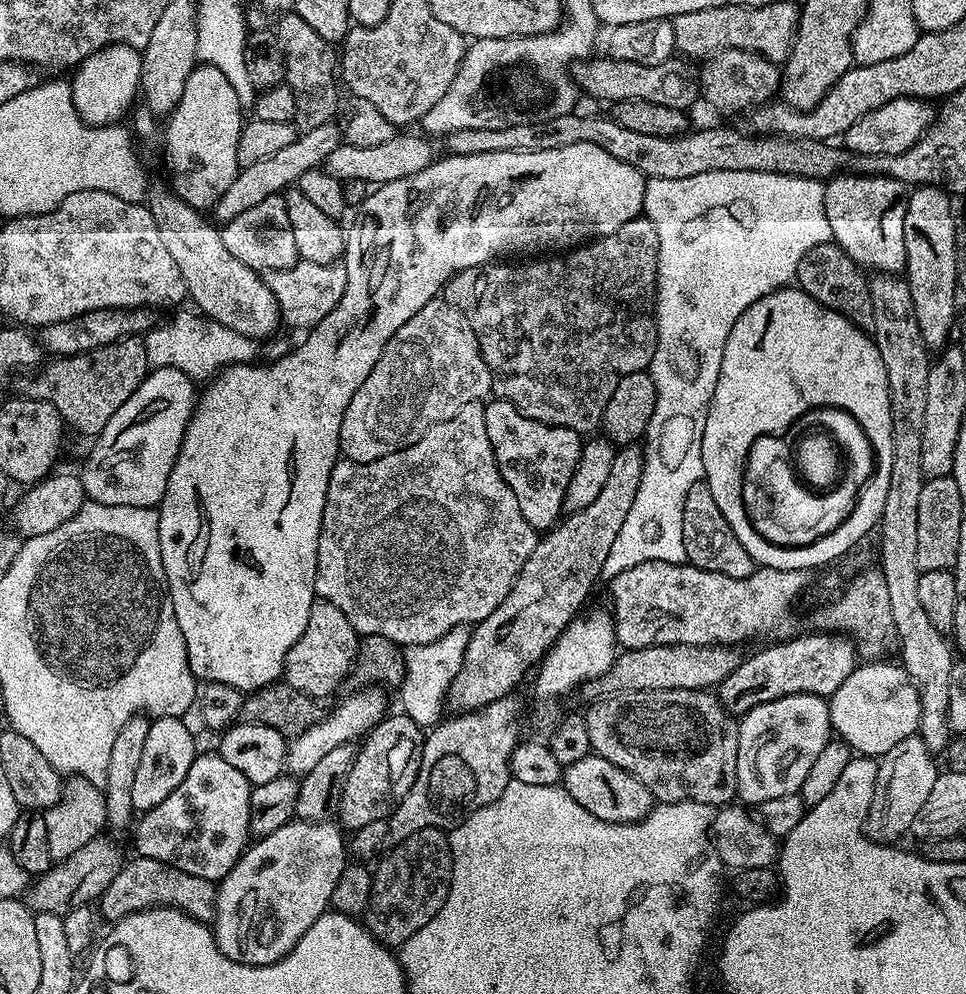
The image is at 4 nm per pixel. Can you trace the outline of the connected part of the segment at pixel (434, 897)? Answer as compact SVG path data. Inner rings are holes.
M424 827L410 838L397 841L373 869L371 902L364 925L380 943L399 948L426 926L445 904L452 885L452 851L447 833L440 828Z

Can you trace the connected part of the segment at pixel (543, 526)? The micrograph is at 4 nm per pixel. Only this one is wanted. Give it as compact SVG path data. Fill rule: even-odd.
M489 399L484 404L484 413L486 435L490 438L494 458L506 486L510 486L514 498L518 498L522 518L526 518L537 533L547 533L565 511L566 488L570 486L570 478L574 478L574 470L580 461L581 433L526 418L509 400Z

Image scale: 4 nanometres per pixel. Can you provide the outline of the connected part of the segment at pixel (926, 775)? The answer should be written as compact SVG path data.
M917 734L902 738L885 756L878 760L878 778L874 782L874 798L870 798L870 810L866 814L864 832L875 844L895 845L911 833L914 814L922 810L938 775L937 757Z

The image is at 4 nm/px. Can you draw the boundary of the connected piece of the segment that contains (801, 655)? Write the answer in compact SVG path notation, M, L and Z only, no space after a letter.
M823 630L813 631L813 636L793 635L787 640L769 643L769 648L756 652L753 656L745 655L740 664L726 679L718 685L720 705L737 718L743 718L754 706L762 706L762 702L774 702L778 698L786 698L790 694L814 694L825 698L834 694L852 671L858 666L856 645L843 634L829 634Z

